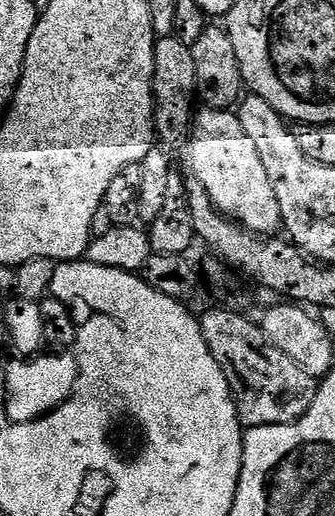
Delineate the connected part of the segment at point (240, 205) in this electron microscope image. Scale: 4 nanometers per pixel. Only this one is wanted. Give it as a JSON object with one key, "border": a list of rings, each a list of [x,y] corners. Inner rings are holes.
{"border":[[[202,108],[197,111],[192,137],[188,143],[190,150],[189,169],[208,188],[208,196],[217,204],[219,210],[228,218],[246,226],[259,236],[274,236],[282,226],[280,204],[268,180],[264,160],[256,152],[256,144],[244,132],[237,113],[230,110],[211,110]]]}

